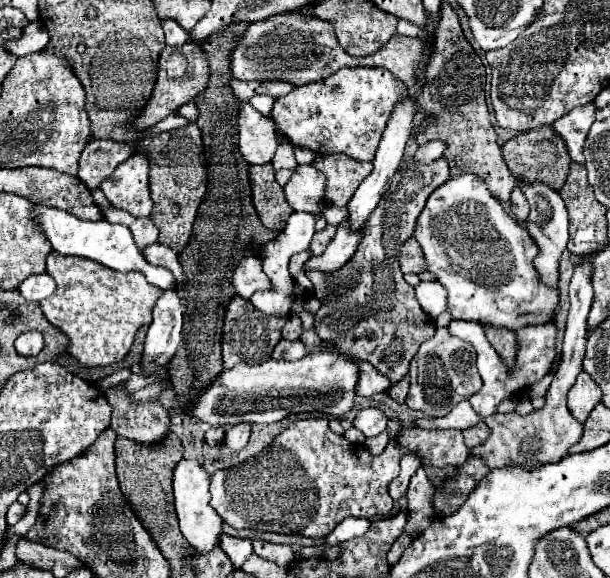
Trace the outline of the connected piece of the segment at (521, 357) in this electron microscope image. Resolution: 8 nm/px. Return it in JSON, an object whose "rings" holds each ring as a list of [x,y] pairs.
{"rings":[[[452,320],[450,322],[450,334],[456,338],[462,338],[466,342],[470,342],[476,352],[478,352],[478,374],[482,376],[482,388],[470,398],[472,408],[478,412],[478,416],[484,420],[492,414],[496,414],[496,408],[502,400],[506,398],[514,398],[524,384],[534,384],[538,382],[542,376],[548,374],[552,360],[556,358],[556,324],[548,322],[542,326],[526,326],[522,330],[516,330],[516,338],[518,338],[518,354],[516,354],[516,364],[510,368],[506,366],[506,362],[502,362],[500,354],[490,346],[482,326],[476,322],[460,322],[460,320]]]}

